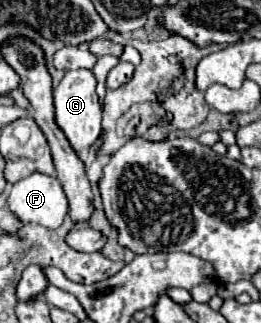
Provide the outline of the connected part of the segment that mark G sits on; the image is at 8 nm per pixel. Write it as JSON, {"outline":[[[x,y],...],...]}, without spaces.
{"outline":[[[75,69],[75,71],[65,71],[65,77],[61,83],[53,89],[53,99],[55,99],[55,123],[59,129],[65,133],[67,141],[71,147],[79,153],[81,149],[89,149],[91,143],[101,133],[101,107],[97,101],[95,93],[95,77],[89,69]]]}

